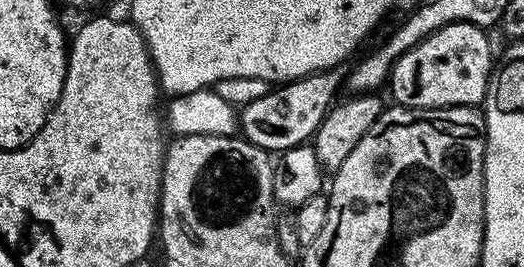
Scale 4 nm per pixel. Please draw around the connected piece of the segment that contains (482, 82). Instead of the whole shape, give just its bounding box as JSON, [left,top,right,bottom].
[390,23,494,107]

